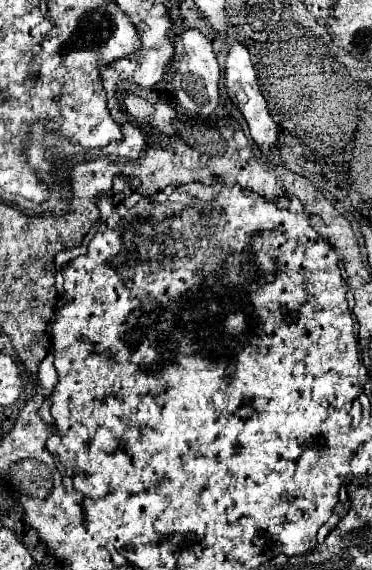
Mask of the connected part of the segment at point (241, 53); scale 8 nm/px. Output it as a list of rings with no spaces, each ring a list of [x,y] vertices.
[[[233,42],[231,44],[231,50],[229,50],[229,56],[227,56],[227,62],[225,62],[225,86],[227,86],[227,92],[229,92],[229,98],[233,100],[233,104],[241,110],[241,114],[245,116],[247,124],[249,124],[249,130],[251,130],[251,138],[255,140],[255,144],[261,148],[263,154],[271,152],[277,148],[279,144],[279,130],[277,130],[277,124],[273,122],[269,110],[267,110],[267,102],[265,98],[261,96],[259,92],[259,84],[257,84],[257,76],[255,76],[255,70],[253,70],[253,64],[249,60],[249,52],[245,46],[241,46],[239,42]]]

